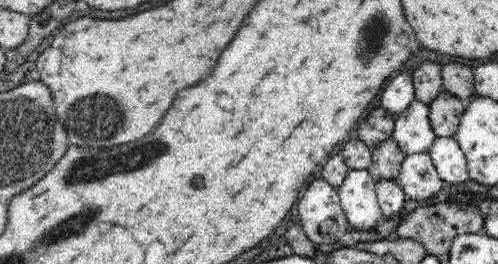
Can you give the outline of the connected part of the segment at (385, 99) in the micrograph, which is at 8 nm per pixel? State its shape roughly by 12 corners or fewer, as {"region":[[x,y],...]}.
{"region":[[412,71],[386,85],[380,103],[396,117],[415,99]]}

